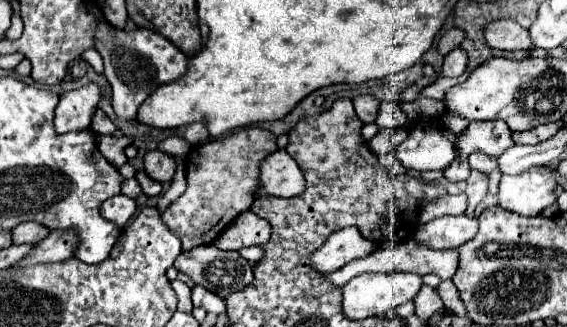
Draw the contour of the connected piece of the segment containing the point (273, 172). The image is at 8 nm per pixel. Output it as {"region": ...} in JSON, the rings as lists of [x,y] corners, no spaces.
{"region":[[[285,149],[275,151],[259,167],[259,189],[257,195],[265,197],[295,197],[305,189],[305,179],[299,165],[293,157],[287,155]]]}

